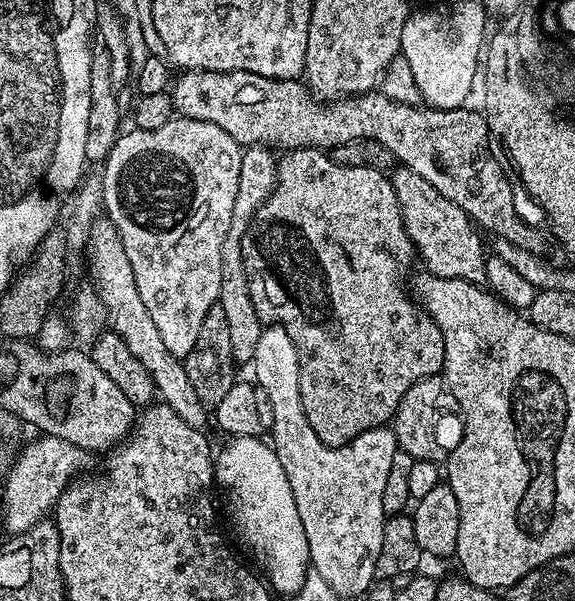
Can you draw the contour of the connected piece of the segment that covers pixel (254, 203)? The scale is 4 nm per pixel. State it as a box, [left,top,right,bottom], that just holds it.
[218,146,277,362]

